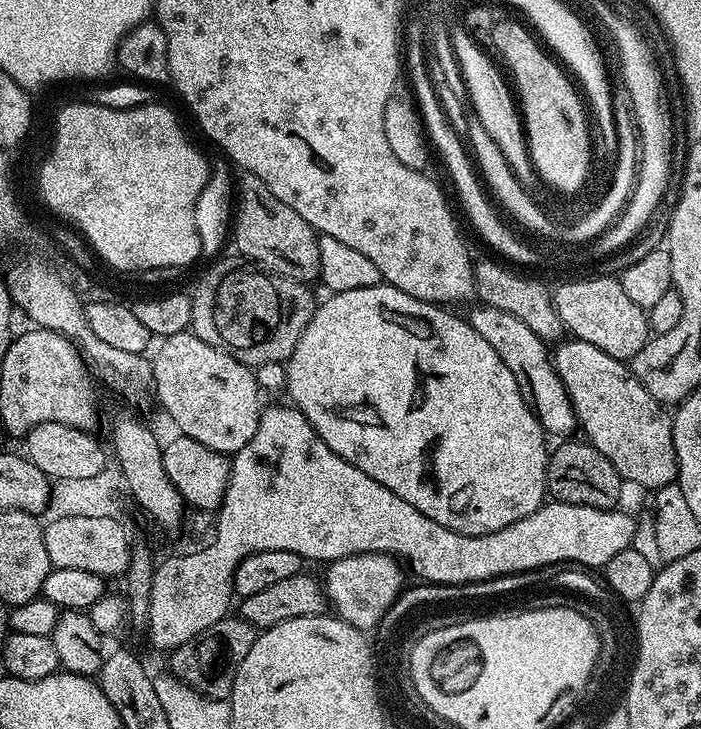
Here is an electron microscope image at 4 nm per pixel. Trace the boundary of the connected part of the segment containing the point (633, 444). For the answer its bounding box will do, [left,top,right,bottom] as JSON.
[552,338,677,490]

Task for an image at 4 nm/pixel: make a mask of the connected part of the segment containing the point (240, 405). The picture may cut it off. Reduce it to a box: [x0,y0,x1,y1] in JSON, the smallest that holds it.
[152,330,262,454]

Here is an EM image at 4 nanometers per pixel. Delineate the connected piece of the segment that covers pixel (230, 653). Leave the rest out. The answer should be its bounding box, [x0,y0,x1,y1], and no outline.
[171,614,257,700]

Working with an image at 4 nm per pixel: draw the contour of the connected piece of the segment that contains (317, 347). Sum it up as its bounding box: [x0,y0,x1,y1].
[286,282,550,536]

